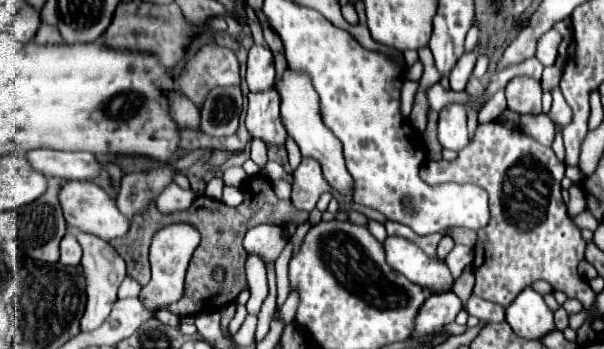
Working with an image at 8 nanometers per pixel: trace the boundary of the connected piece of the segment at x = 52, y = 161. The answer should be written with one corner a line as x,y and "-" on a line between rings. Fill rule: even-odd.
34,149
26,153
26,159
32,167
48,177
62,177
62,179
88,179
94,181
100,175
100,163
92,153
66,153
66,151
52,151
52,149

